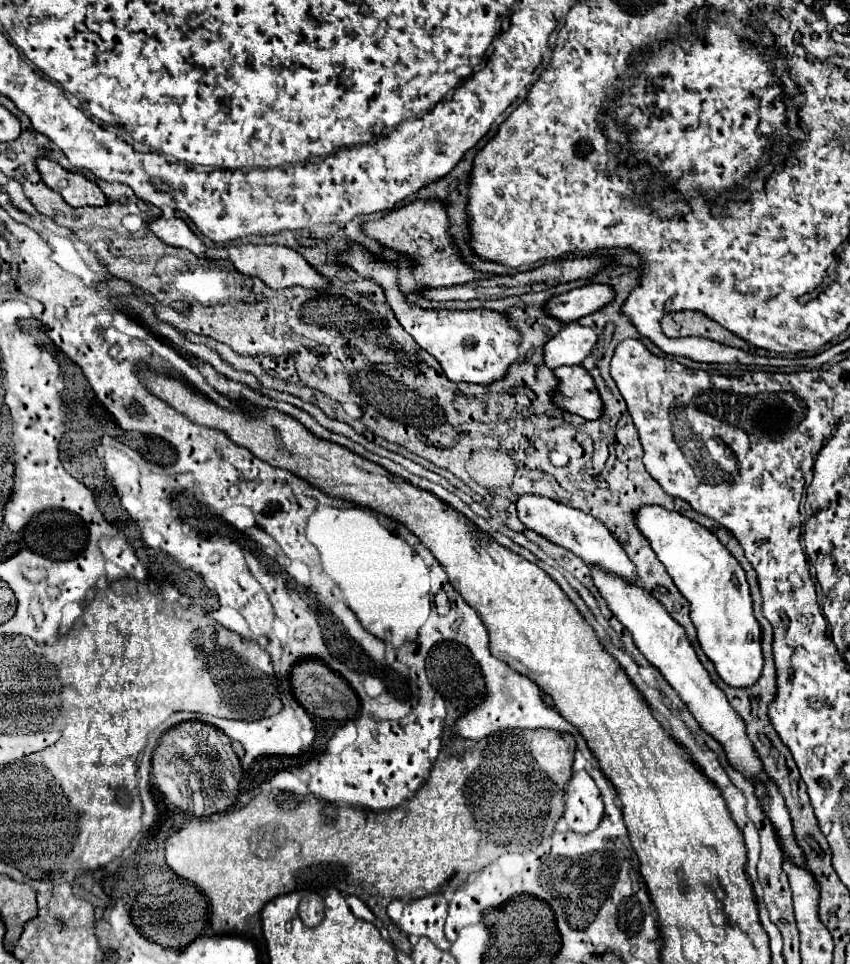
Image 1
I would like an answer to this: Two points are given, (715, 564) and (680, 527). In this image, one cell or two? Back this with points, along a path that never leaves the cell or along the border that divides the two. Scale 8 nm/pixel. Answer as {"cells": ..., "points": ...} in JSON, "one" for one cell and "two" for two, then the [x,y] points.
{"cells":"one","points":[[716,561]]}

